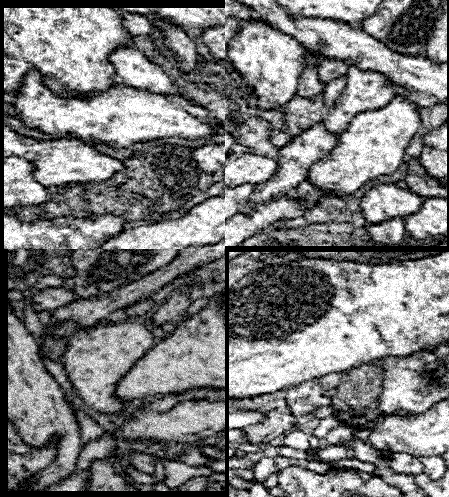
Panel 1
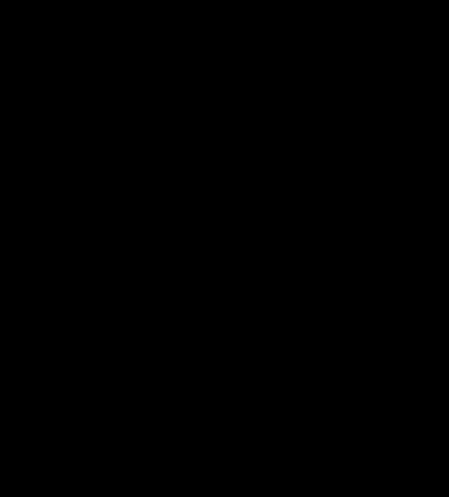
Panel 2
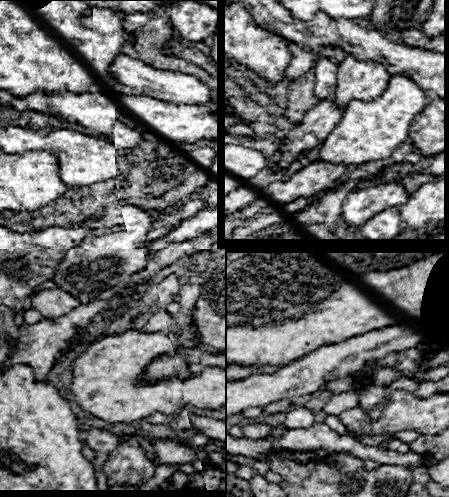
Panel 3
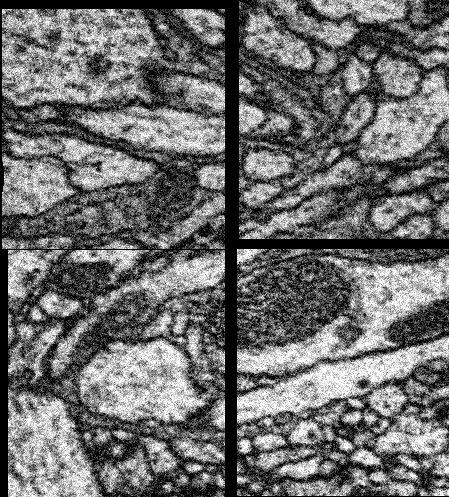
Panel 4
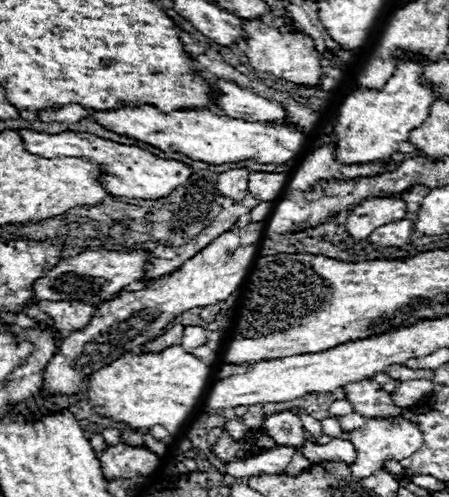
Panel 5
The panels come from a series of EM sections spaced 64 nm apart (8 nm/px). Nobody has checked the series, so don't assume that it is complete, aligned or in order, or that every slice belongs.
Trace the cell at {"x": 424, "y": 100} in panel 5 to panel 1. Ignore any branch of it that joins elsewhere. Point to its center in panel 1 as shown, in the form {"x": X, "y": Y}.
{"x": 373, "y": 146}

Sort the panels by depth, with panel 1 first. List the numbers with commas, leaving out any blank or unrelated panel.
1, 3, 4, 5

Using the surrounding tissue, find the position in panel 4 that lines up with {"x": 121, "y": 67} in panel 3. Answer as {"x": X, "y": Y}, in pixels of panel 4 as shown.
{"x": 144, "y": 72}

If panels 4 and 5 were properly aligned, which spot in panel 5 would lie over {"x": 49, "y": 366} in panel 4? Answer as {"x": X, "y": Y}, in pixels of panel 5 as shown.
{"x": 55, "y": 372}

